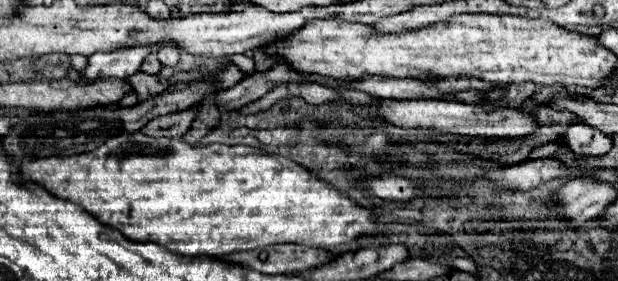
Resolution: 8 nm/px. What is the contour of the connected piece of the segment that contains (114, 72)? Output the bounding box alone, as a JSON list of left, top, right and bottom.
[82,43,164,81]

